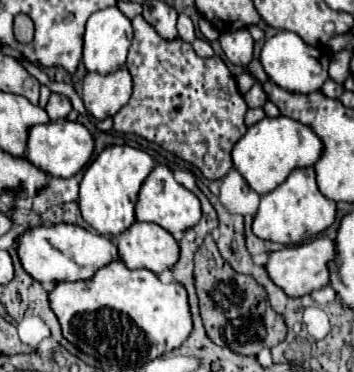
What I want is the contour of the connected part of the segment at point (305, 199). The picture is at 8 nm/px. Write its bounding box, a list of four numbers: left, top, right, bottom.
[252,168,336,244]

